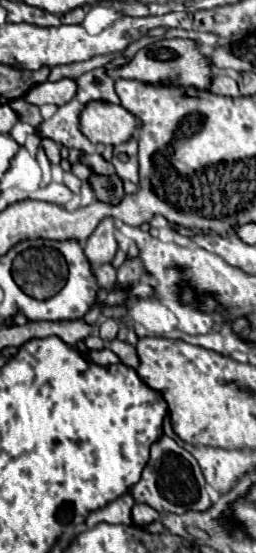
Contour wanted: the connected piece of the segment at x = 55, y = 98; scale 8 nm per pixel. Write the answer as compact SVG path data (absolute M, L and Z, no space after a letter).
M59 79L55 83L45 81L35 85L31 91L27 91L27 95L23 97L27 103L33 105L43 105L43 103L55 103L55 105L65 105L69 103L77 93L77 83L75 79Z

